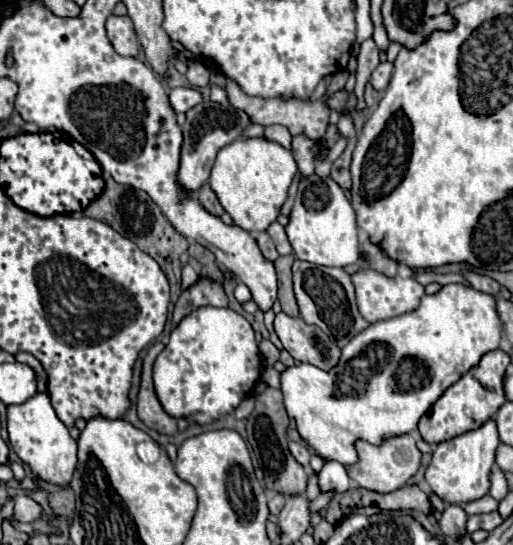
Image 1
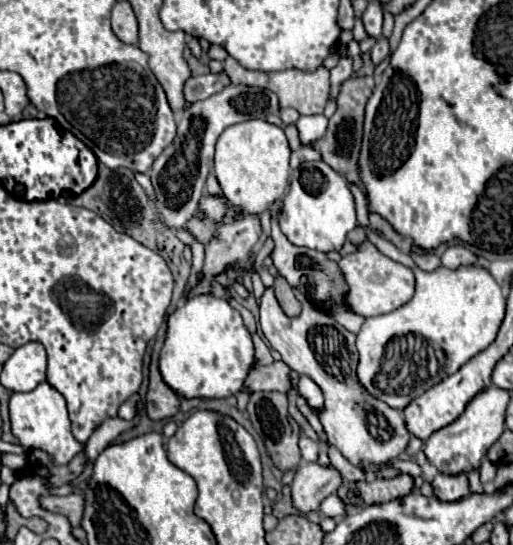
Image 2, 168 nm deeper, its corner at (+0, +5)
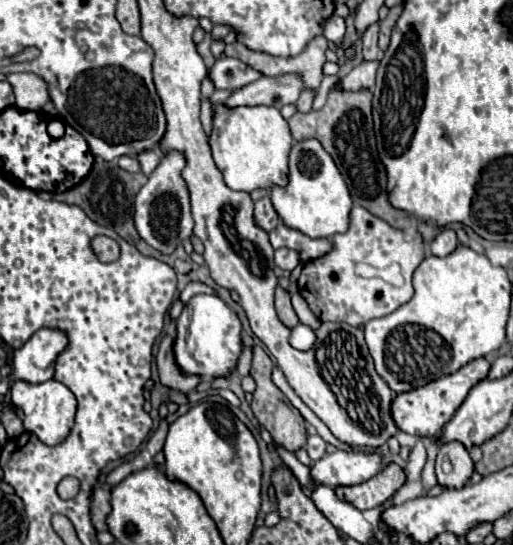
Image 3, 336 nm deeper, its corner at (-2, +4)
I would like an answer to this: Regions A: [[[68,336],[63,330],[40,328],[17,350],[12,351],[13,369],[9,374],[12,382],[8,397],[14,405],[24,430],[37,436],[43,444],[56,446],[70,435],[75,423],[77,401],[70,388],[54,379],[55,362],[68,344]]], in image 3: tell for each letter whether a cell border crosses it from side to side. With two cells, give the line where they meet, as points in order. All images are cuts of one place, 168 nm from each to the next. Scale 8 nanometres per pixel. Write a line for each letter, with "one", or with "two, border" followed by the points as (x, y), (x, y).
A: two, border (53, 377), (37, 383), (23, 379), (15, 379), (12, 382)

